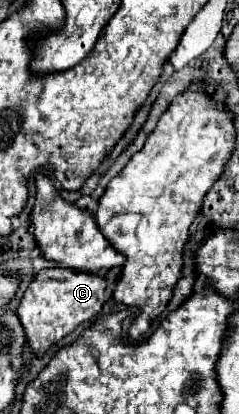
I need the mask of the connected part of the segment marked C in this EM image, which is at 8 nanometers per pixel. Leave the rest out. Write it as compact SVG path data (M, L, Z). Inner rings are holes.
M42 269L24 291L16 315L26 331L26 343L36 357L42 357L48 347L72 333L80 323L90 321L102 311L106 297L106 279L94 273L76 273L72 269Z

